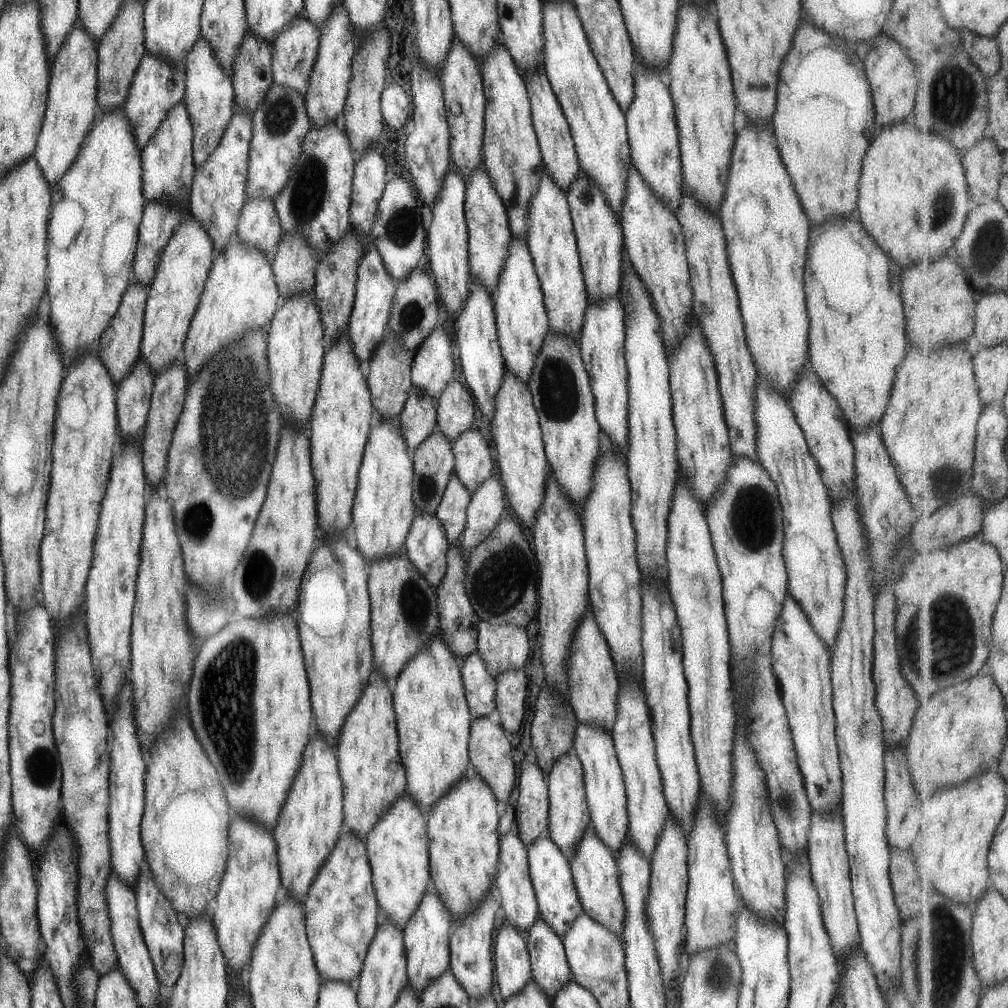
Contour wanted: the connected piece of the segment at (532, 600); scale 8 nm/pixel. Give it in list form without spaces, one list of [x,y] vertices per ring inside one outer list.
[[[508,510],[503,513],[491,534],[473,546],[466,558],[465,590],[471,608],[479,620],[489,624],[510,624],[524,628],[537,612],[537,583],[540,577],[535,551],[527,542],[521,526],[511,518]]]

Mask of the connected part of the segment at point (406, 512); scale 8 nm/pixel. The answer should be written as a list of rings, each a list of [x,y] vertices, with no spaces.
[[[376,418],[368,432],[368,441],[365,443],[364,454],[357,471],[351,522],[355,548],[363,554],[366,563],[403,550],[411,521],[417,516],[411,486],[413,461],[400,434],[396,420]]]

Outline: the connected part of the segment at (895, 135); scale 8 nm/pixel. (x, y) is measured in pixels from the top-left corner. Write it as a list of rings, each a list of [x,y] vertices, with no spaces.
[[[911,119],[883,126],[876,132],[861,159],[857,214],[859,224],[867,228],[867,236],[875,238],[879,248],[895,260],[901,272],[911,264],[933,264],[933,260],[937,262],[941,257],[953,253],[966,227],[967,217],[974,208],[966,168],[963,166],[963,154],[951,142],[937,136],[935,132],[923,132],[921,128],[915,128]]]

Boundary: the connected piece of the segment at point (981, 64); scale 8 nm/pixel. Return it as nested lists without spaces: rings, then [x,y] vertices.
[[[963,30],[960,35],[967,56],[983,72],[983,76],[988,79],[1002,74],[1002,58],[997,38],[979,36],[971,30]]]

